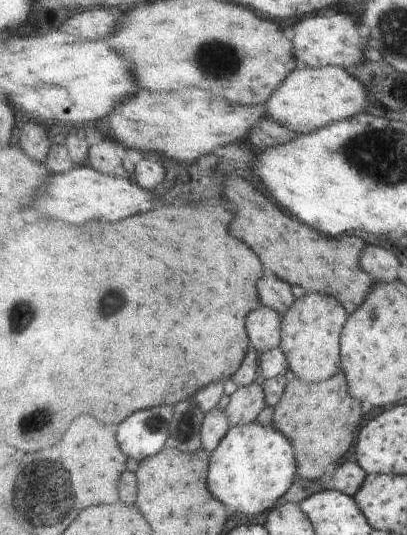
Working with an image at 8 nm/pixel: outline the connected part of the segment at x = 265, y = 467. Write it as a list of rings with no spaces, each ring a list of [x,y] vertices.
[[[257,420],[232,427],[220,447],[212,453],[211,463],[210,489],[212,493],[226,505],[236,507],[240,513],[246,513],[252,517],[276,507],[278,501],[292,489],[296,475],[298,475],[298,461],[296,461],[296,453],[294,453],[290,439],[276,427],[266,427]]]

